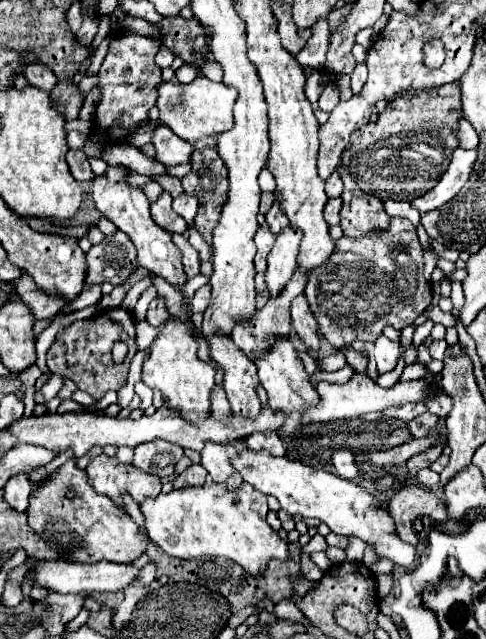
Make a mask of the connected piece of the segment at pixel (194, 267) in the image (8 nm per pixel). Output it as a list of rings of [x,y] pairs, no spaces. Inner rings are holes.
[[[172,235],[174,245],[178,247],[178,251],[182,253],[182,263],[184,263],[184,271],[188,275],[188,279],[196,277],[200,273],[200,259],[198,259],[198,251],[188,243],[186,235]]]

